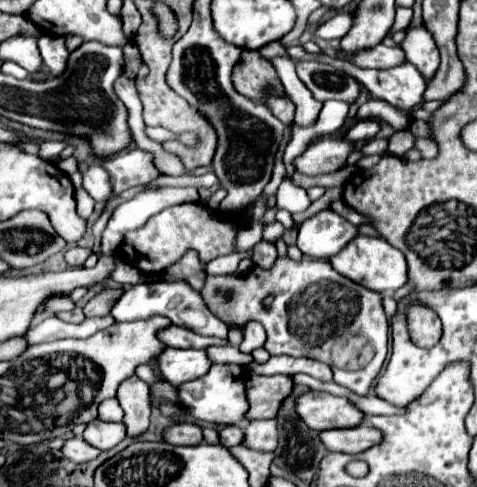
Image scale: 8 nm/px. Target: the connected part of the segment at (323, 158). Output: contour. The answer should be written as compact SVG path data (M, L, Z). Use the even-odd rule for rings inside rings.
M323 139L311 145L301 157L297 157L297 171L305 175L323 175L333 173L345 167L347 157L353 153L355 145L347 139Z

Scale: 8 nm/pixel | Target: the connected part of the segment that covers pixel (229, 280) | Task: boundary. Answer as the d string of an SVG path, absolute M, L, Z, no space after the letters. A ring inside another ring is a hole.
M279 257L277 263L271 267L271 271L253 267L247 275L239 275L239 277L229 277L229 275L207 275L205 287L201 291L205 303L209 305L209 309L221 317L227 325L239 325L241 329L245 327L247 321L259 321L265 331L267 331L267 341L265 341L265 349L271 355L291 355L291 357L311 357L311 359L319 359L325 361L333 367L333 379L335 383L339 383L341 387L353 391L355 395L373 395L375 393L375 377L379 375L385 355L387 355L387 341L389 341L389 323L385 317L385 311L381 307L381 295L365 289L363 285L353 283L351 279L347 279L345 275L333 271L331 263L325 259L309 259L305 257L303 261L293 261L289 257ZM227 293L231 293L231 303L227 301ZM267 295L273 295L273 303L269 309L265 309L261 303ZM343 333L351 333L351 335L363 335L373 343L373 359L369 361L367 367L363 369L339 369L333 365L331 361L331 347L335 343L335 339Z

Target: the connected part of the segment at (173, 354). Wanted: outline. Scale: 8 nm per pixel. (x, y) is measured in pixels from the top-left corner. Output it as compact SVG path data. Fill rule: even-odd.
M169 347L159 357L159 373L173 385L181 385L193 379L199 379L209 371L211 359L205 351L199 349L173 349Z

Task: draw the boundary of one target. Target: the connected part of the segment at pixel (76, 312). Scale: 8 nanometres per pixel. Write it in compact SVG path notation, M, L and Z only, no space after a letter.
M75 307L73 311L63 311L63 313L57 313L55 317L59 317L61 321L67 321L67 323L81 323L85 319L83 315L83 309L81 307Z

